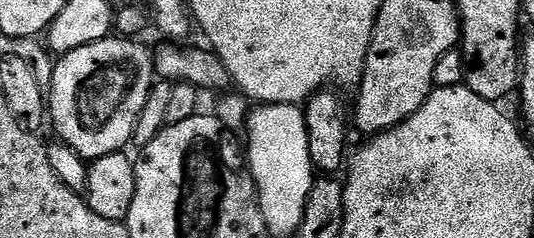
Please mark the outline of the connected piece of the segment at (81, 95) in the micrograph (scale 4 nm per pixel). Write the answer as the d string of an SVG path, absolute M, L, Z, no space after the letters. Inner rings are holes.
M111 35L103 41L76 47L76 51L63 53L57 58L48 94L48 117L52 125L54 121L57 140L72 147L72 151L86 158L87 162L125 150L125 145L129 146L134 140L134 128L140 119L140 111L144 111L144 103L156 83L153 52L149 48L146 50L141 43L138 39Z

